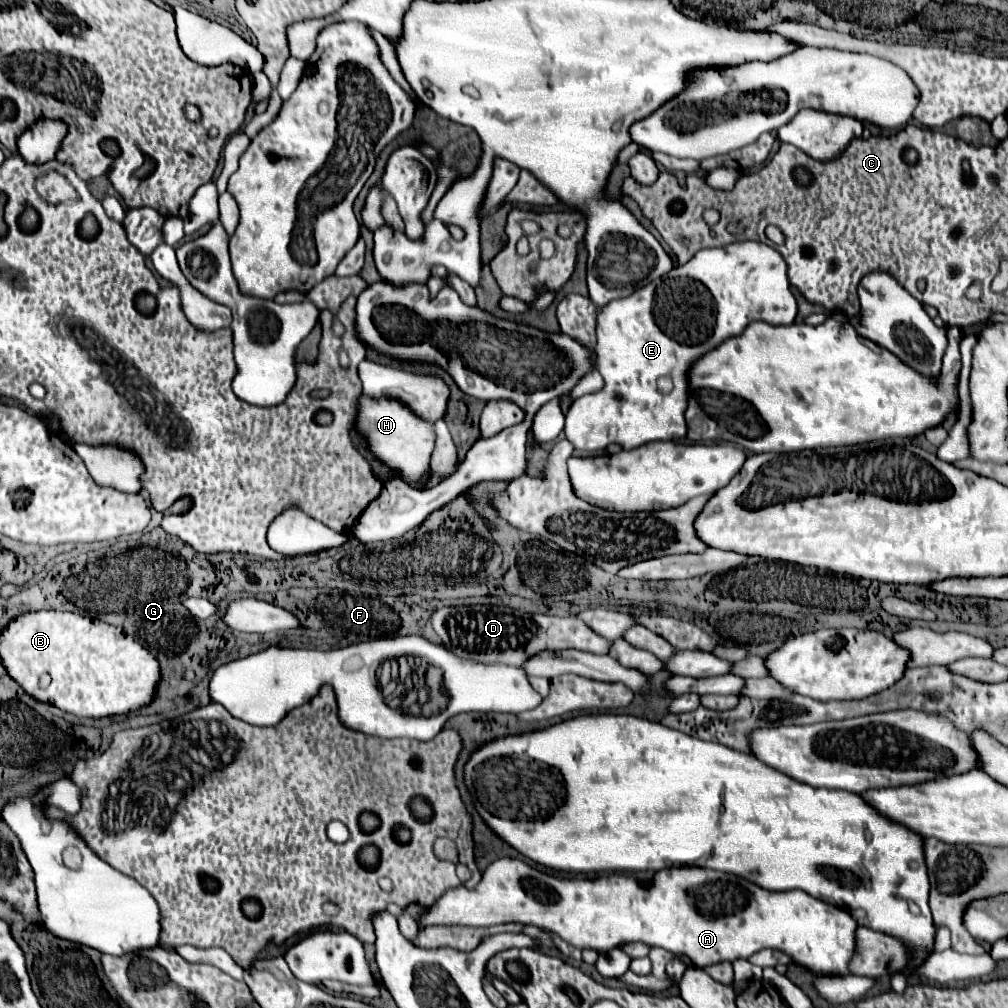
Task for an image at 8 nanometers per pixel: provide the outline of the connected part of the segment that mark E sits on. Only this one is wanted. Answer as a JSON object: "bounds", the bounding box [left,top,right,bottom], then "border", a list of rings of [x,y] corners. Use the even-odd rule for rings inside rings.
{"bounds":[564,241,796,451],"border":[[[740,241],[740,243],[732,243],[732,245],[726,245],[726,247],[720,247],[720,249],[702,249],[698,251],[686,265],[680,265],[680,267],[674,267],[670,273],[666,273],[664,277],[656,279],[654,283],[648,283],[646,287],[638,289],[634,295],[628,295],[624,299],[616,299],[612,303],[606,303],[604,307],[600,307],[600,313],[598,313],[598,343],[596,343],[596,355],[598,355],[598,371],[600,375],[604,377],[604,389],[598,391],[598,393],[592,393],[592,395],[584,395],[582,399],[576,399],[572,403],[572,407],[568,409],[566,413],[566,427],[564,427],[564,435],[566,439],[574,445],[576,451],[602,451],[606,449],[610,443],[618,443],[622,445],[624,449],[632,449],[632,447],[640,447],[644,443],[650,443],[650,441],[678,441],[678,439],[684,439],[686,437],[686,421],[684,421],[684,411],[686,411],[686,391],[688,391],[688,369],[690,365],[702,357],[704,353],[708,353],[710,349],[714,349],[716,345],[720,345],[722,341],[734,337],[734,335],[740,335],[746,325],[750,321],[766,321],[770,325],[790,325],[794,323],[794,317],[796,317],[796,299],[790,291],[790,283],[788,283],[788,277],[786,277],[786,263],[782,259],[782,255],[764,245],[764,243],[758,243],[758,241]]]}

